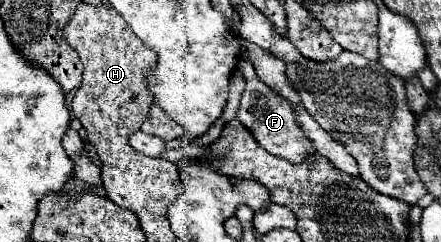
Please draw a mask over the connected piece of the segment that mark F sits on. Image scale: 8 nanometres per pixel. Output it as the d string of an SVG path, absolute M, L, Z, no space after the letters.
M240 58L237 70L244 76L246 85L243 95L241 95L241 105L237 109L235 119L249 129L249 133L255 137L255 141L271 155L281 157L289 163L299 163L305 161L309 157L309 153L315 151L313 143L305 137L305 133L301 131L299 123L297 123L297 113L293 109L293 105L281 97L277 91L269 89L262 81L259 80L254 67L249 59Z

